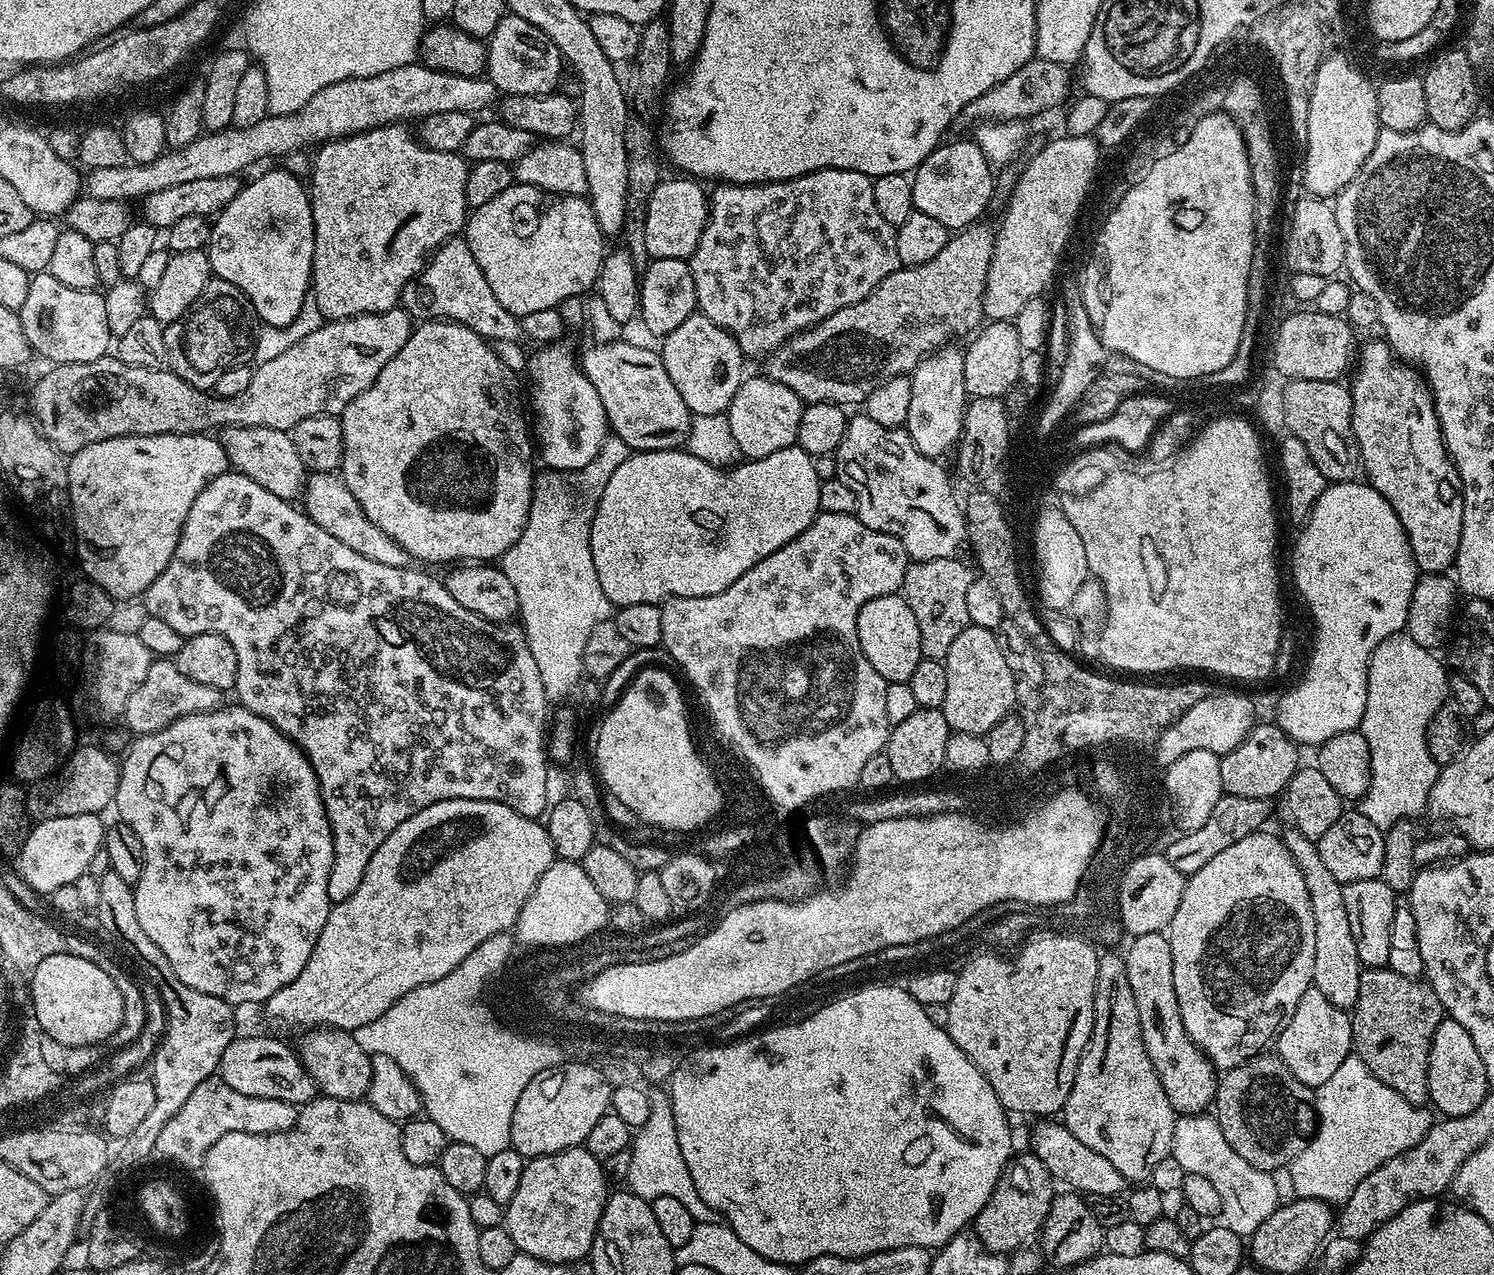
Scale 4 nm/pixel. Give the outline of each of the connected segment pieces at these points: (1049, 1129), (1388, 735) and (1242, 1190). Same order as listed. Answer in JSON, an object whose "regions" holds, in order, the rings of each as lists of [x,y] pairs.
{"regions":[[[[1040,1122],[1037,1124],[1040,1125],[1031,1129],[1030,1152],[1031,1155],[1038,1157],[1042,1166],[1046,1166],[1053,1181],[1060,1183],[1061,1180],[1066,1184],[1064,1186],[1080,1194],[1089,1192],[1088,1196],[1092,1198],[1097,1196],[1119,1197],[1125,1191],[1125,1178],[1122,1174],[1118,1174],[1118,1170],[1114,1170],[1114,1165],[1107,1158],[1102,1158],[1102,1154],[1090,1150],[1090,1146],[1078,1142],[1078,1138],[1074,1138],[1072,1131],[1064,1127],[1063,1123]]],[[[1397,634],[1382,641],[1368,659],[1362,731],[1370,746],[1372,777],[1370,786],[1359,801],[1358,811],[1382,830],[1393,828],[1402,819],[1415,817],[1415,812],[1427,805],[1428,792],[1436,781],[1438,765],[1434,758],[1430,758],[1424,735],[1430,718],[1434,718],[1438,709],[1445,707],[1446,697],[1450,692],[1449,675],[1444,674],[1444,668],[1436,656],[1435,651],[1418,646],[1407,634]]],[[[1181,1115],[1174,1126],[1170,1155],[1176,1159],[1178,1166],[1182,1166],[1185,1174],[1202,1174],[1202,1178],[1208,1179],[1217,1188],[1222,1198],[1220,1216],[1223,1227],[1234,1230],[1234,1234],[1241,1238],[1251,1237],[1282,1203],[1278,1189],[1274,1187],[1272,1173],[1250,1166],[1246,1158],[1234,1154],[1234,1146],[1226,1142],[1226,1134],[1222,1134],[1215,1115]]]]}

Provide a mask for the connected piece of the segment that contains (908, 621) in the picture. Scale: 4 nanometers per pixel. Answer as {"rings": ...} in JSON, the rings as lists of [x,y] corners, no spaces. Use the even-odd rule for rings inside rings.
{"rings":[[[903,595],[879,596],[868,604],[863,604],[856,625],[862,650],[878,674],[892,682],[906,682],[912,677],[922,659],[920,624]]]}

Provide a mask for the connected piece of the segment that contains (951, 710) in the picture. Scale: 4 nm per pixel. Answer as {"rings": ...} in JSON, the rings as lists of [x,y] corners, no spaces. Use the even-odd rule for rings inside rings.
{"rings":[[[968,625],[952,647],[953,658],[947,659],[946,702],[942,709],[953,731],[987,735],[1010,712],[1016,700],[1018,678],[999,635],[990,629]]]}

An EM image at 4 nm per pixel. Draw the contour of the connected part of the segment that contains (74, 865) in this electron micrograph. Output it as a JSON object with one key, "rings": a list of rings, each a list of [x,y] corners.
{"rings":[[[80,814],[74,818],[50,818],[33,823],[18,857],[21,878],[34,891],[47,894],[68,884],[75,885],[76,879],[87,873],[94,856],[103,849],[106,824],[100,819],[99,815]]]}

